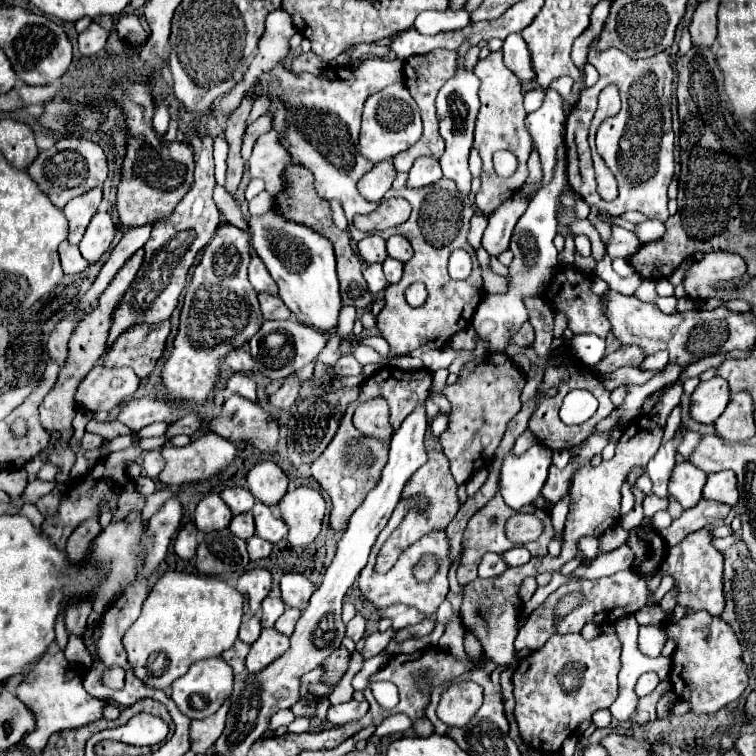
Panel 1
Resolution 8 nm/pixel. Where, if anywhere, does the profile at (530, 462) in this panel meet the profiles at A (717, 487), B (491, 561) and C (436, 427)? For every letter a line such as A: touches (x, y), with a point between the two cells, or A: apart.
A: apart
B: apart
C: apart

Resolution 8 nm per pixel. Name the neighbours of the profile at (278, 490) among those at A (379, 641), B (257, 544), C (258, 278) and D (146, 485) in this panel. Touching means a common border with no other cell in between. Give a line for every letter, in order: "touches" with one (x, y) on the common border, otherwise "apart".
A: apart
B: apart
C: apart
D: apart

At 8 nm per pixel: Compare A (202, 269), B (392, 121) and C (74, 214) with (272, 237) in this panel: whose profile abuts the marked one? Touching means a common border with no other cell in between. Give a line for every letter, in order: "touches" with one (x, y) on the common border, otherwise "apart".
A: touches (250, 241)
B: apart
C: apart

